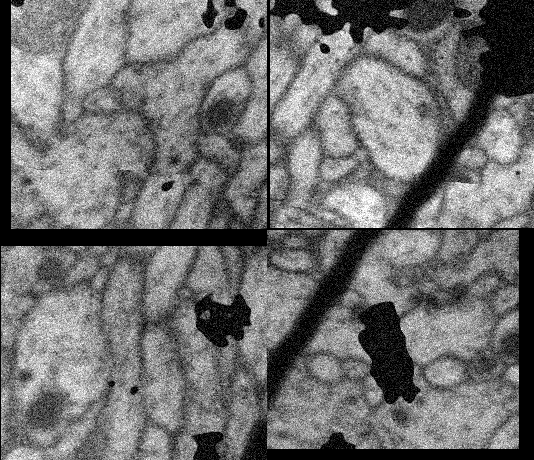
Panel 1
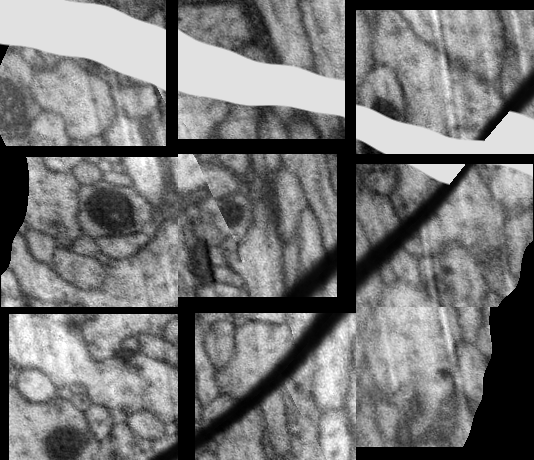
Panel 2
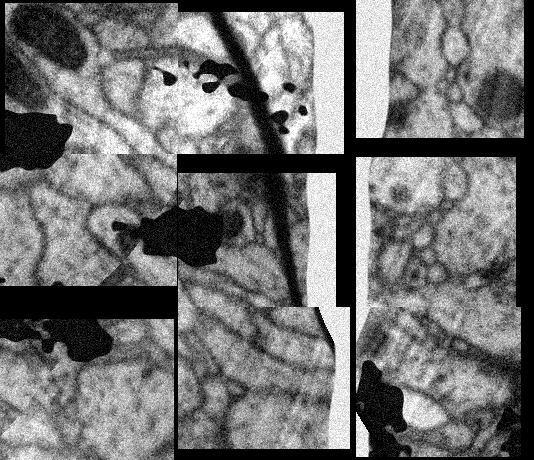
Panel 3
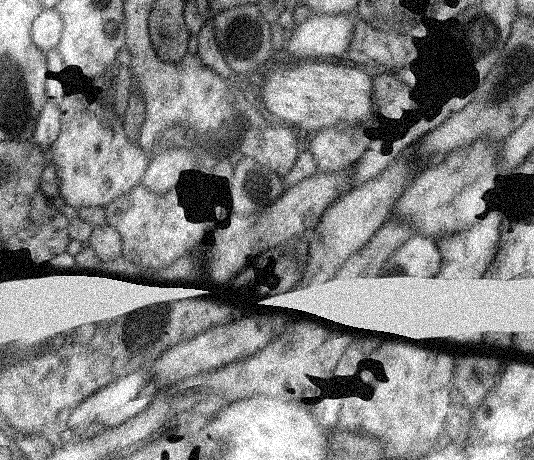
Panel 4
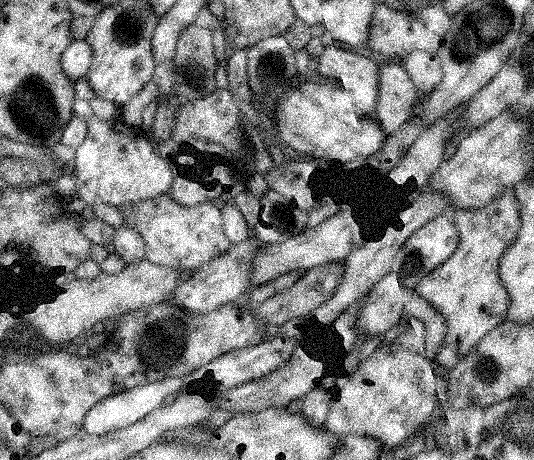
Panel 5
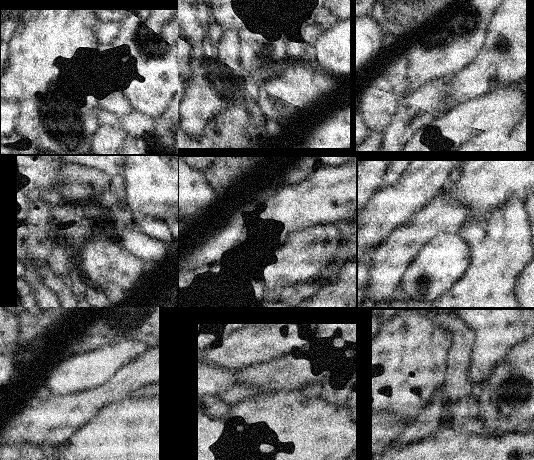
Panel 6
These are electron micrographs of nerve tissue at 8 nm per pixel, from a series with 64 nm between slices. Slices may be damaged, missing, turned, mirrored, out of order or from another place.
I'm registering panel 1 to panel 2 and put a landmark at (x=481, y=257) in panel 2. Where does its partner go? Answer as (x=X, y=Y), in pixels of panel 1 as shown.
(x=27, y=210)

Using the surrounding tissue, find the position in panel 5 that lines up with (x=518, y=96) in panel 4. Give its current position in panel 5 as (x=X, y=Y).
(x=531, y=83)

